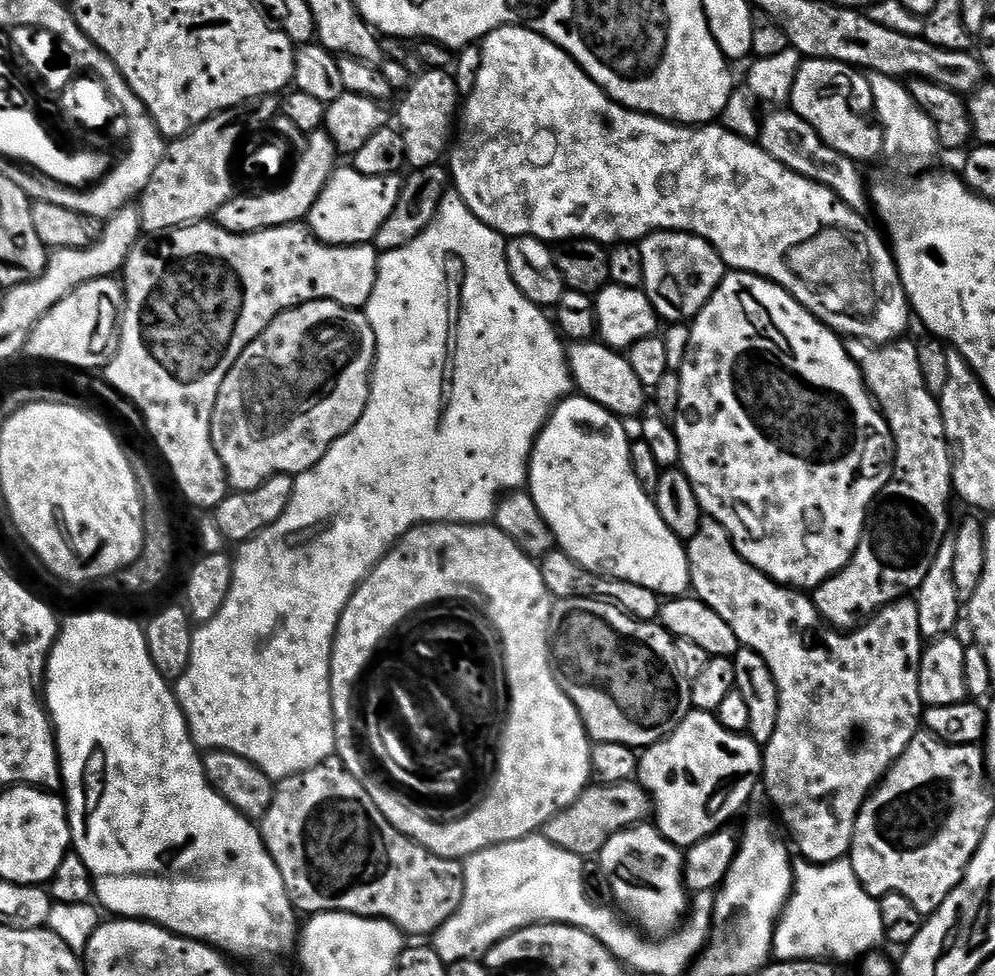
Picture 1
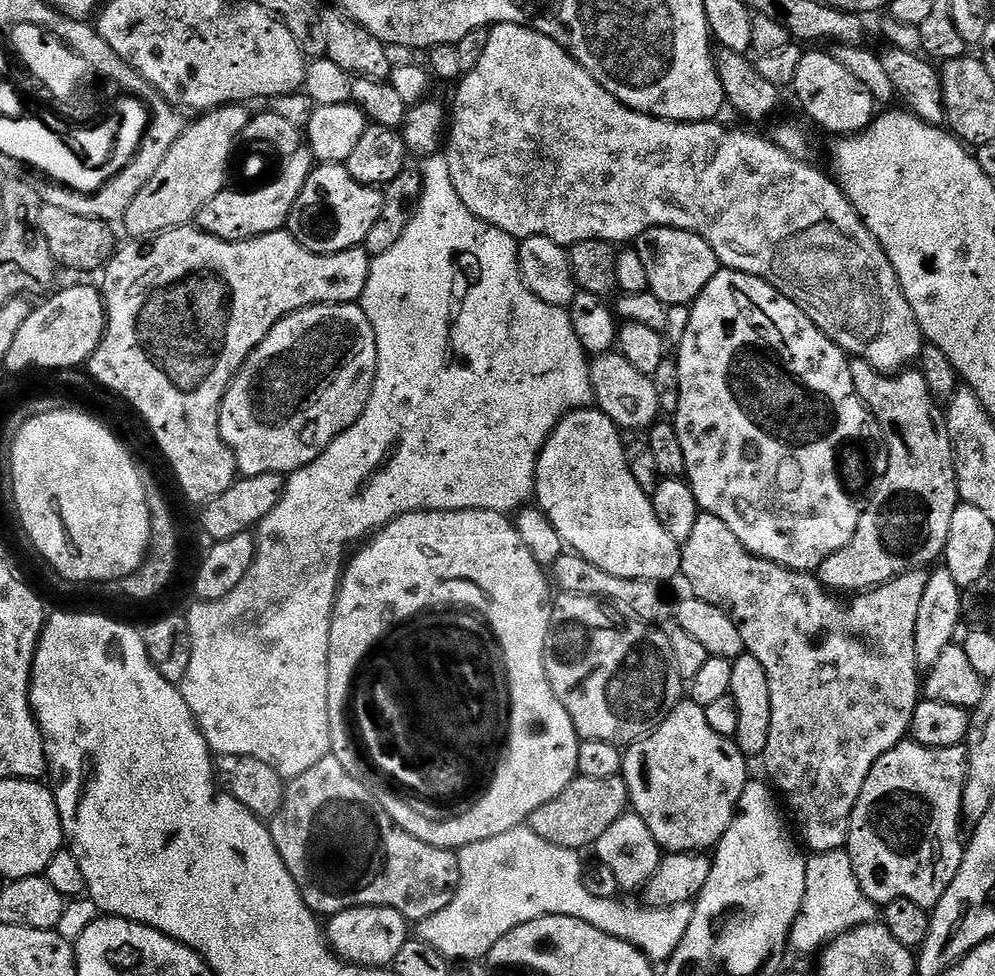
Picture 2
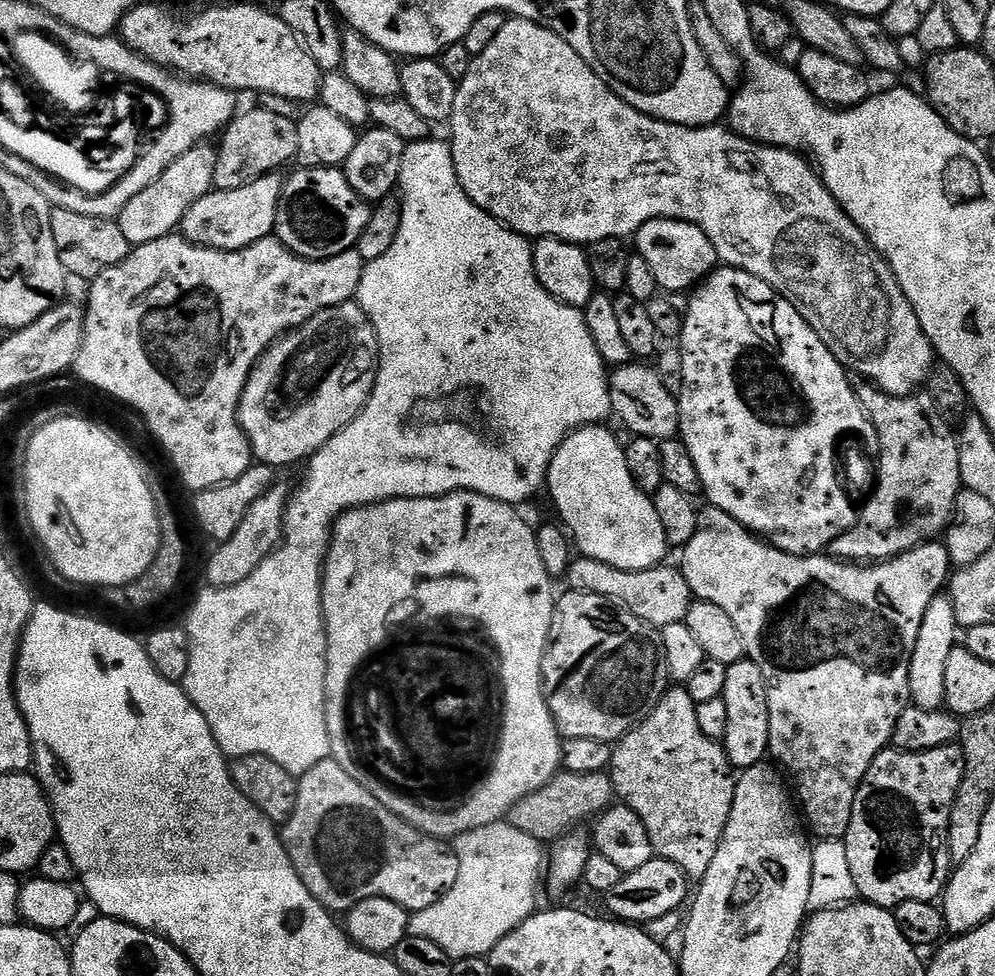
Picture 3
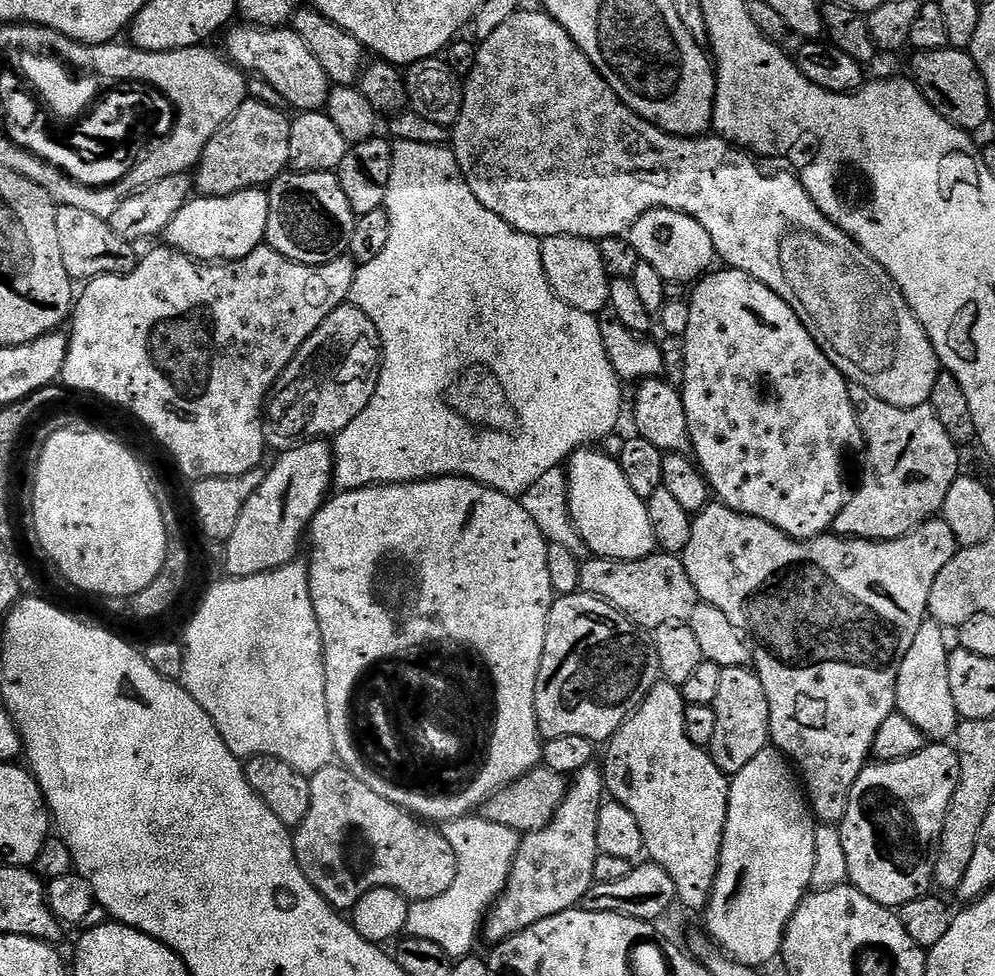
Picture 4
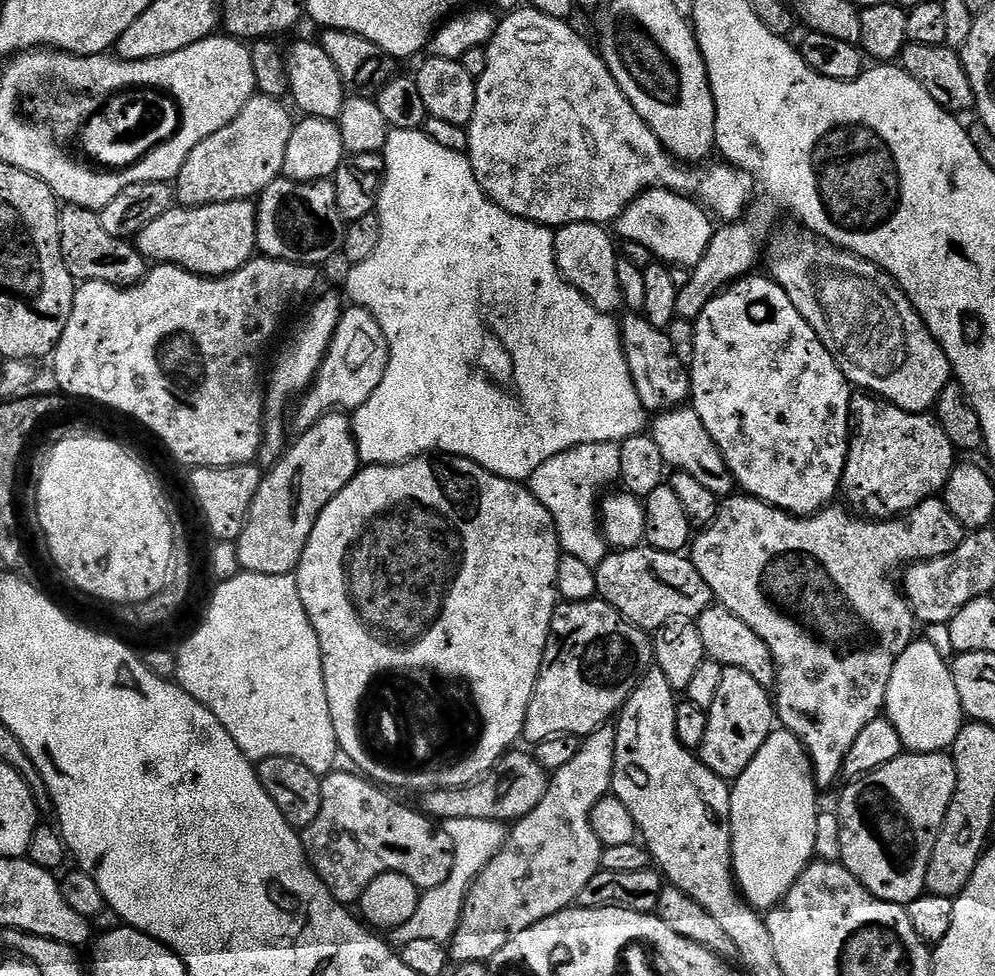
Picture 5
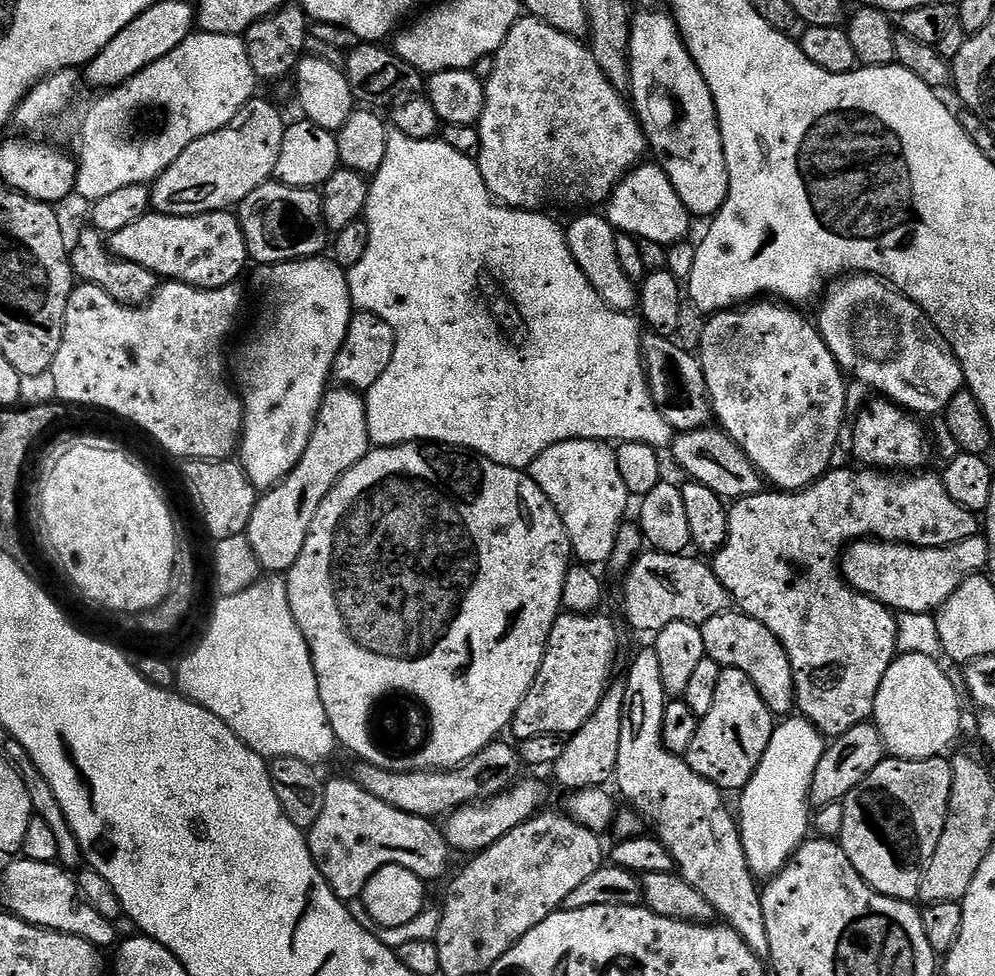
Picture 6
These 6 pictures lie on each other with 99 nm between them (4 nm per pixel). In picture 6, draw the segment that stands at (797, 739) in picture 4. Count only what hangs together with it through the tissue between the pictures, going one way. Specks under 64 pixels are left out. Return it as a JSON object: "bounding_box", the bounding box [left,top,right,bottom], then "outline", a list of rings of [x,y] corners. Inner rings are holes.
{"bounding_box":[710,466,978,738],"outline":[[[836,466],[814,481],[809,488],[801,488],[798,492],[761,490],[758,494],[735,501],[728,510],[730,534],[726,534],[726,542],[722,546],[722,550],[718,550],[710,560],[718,582],[722,582],[722,586],[726,586],[731,603],[745,616],[762,622],[762,626],[766,626],[766,630],[770,630],[770,634],[774,634],[774,638],[778,638],[778,642],[782,642],[792,663],[792,673],[796,683],[796,708],[799,715],[811,722],[819,732],[823,732],[828,738],[846,734],[851,728],[865,723],[871,717],[874,710],[874,698],[878,698],[878,686],[882,686],[882,678],[886,678],[886,670],[890,670],[892,661],[896,659],[900,644],[900,625],[893,609],[887,608],[885,604],[874,598],[855,592],[853,588],[848,587],[844,580],[844,573],[840,571],[839,563],[844,555],[845,547],[858,540],[875,538],[890,544],[913,544],[916,548],[945,548],[975,536],[978,532],[978,528],[976,528],[977,513],[967,512],[965,508],[958,506],[958,502],[954,502],[954,498],[950,498],[943,479],[939,475],[889,474],[884,470],[860,471],[864,472],[855,472],[852,468]]]}

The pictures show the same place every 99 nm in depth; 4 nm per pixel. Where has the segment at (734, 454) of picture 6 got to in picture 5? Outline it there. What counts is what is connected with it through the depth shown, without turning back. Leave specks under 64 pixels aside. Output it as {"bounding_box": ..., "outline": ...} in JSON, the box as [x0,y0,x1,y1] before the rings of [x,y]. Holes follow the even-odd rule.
{"bounding_box":[650,406,734,498],"outline":[[[690,406],[667,409],[651,421],[650,435],[658,442],[658,450],[662,450],[662,458],[669,469],[690,474],[700,485],[706,486],[715,496],[727,498],[733,495],[734,481],[730,474],[730,466],[726,466],[726,458],[722,458],[722,450],[710,438],[706,426],[702,426],[702,418]]]}

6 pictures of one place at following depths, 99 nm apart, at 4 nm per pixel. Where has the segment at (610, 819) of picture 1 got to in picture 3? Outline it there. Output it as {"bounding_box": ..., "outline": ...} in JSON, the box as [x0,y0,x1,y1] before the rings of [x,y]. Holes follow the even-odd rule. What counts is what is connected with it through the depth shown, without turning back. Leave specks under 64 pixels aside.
{"bounding_box":[510,770,614,842],"outline":[[[563,770],[556,773],[555,778],[546,782],[534,794],[526,794],[513,806],[510,823],[522,834],[530,834],[541,842],[563,840],[569,832],[579,829],[583,820],[591,821],[599,817],[607,808],[613,807],[614,789],[612,777],[608,772],[598,774],[574,774]]]}

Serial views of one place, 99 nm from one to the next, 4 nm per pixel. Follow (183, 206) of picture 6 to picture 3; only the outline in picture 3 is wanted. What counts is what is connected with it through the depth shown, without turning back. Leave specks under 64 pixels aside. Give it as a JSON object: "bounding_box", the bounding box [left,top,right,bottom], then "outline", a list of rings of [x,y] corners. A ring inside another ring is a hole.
{"bounding_box":[214,106,298,190],"outline":[[[255,106],[249,112],[241,111],[233,116],[228,127],[219,137],[218,151],[216,153],[216,169],[214,170],[214,185],[219,190],[238,190],[238,186],[246,186],[255,180],[261,180],[269,172],[283,169],[283,164],[293,163],[298,150],[298,130],[293,117],[283,116],[280,112],[271,112],[268,106]]]}

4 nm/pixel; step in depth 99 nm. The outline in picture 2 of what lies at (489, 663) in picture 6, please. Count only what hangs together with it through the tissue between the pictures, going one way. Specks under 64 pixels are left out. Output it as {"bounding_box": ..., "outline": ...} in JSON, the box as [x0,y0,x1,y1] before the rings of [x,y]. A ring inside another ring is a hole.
{"bounding_box":[326,508,581,852],"outline":[[[467,508],[457,512],[402,514],[391,520],[385,528],[381,528],[371,538],[365,539],[351,553],[344,575],[340,578],[340,589],[336,592],[336,605],[332,611],[328,685],[326,686],[332,743],[330,755],[338,758],[338,762],[342,762],[346,774],[365,782],[371,781],[373,769],[366,763],[363,755],[360,757],[356,753],[356,748],[348,737],[350,701],[354,696],[356,667],[363,662],[364,655],[366,660],[369,653],[381,643],[379,640],[395,624],[400,624],[411,616],[419,617],[425,610],[435,609],[432,608],[435,604],[463,606],[487,620],[504,658],[510,719],[506,724],[506,743],[502,749],[500,762],[496,765],[496,773],[492,776],[492,785],[486,790],[483,798],[473,808],[466,810],[466,814],[449,820],[435,820],[424,817],[419,807],[411,808],[402,797],[395,796],[388,788],[375,793],[382,810],[386,810],[386,814],[390,814],[392,821],[402,826],[406,834],[418,838],[418,842],[426,842],[426,846],[438,846],[442,850],[456,852],[474,842],[486,842],[486,838],[498,838],[498,834],[506,834],[510,830],[521,827],[532,817],[534,810],[538,810],[538,806],[546,806],[550,798],[558,798],[558,794],[562,794],[562,790],[566,790],[566,786],[570,786],[570,782],[576,779],[578,746],[581,737],[570,714],[566,714],[566,706],[558,702],[548,681],[544,665],[546,634],[550,630],[553,599],[554,588],[550,583],[549,573],[541,568],[538,562],[534,562],[530,550],[526,550],[526,546],[522,546],[522,538],[518,538],[515,523],[503,512]]]}

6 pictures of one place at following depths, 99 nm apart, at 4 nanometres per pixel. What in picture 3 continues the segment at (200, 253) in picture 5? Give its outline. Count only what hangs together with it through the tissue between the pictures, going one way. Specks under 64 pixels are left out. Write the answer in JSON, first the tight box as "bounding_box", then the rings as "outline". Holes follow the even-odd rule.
{"bounding_box":[179,171,285,252],"outline":[[[279,171],[269,172],[261,180],[250,182],[246,186],[238,186],[238,190],[213,190],[207,192],[190,210],[186,210],[186,218],[182,218],[179,231],[192,244],[210,250],[233,252],[246,246],[254,246],[254,242],[269,239],[276,230],[278,202],[284,189],[285,177]]]}

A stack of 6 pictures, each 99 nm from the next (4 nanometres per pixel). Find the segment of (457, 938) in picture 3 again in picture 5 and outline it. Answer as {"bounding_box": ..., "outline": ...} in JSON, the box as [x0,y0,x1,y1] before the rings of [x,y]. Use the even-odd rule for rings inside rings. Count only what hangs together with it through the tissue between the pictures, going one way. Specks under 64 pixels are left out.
{"bounding_box":[390,818,506,945],"outline":[[[454,818],[443,821],[442,827],[446,834],[450,834],[450,842],[454,842],[454,870],[450,870],[450,878],[446,878],[442,886],[429,888],[421,895],[418,910],[410,917],[410,922],[391,929],[390,940],[393,945],[415,942],[417,938],[447,945],[462,918],[464,903],[473,882],[496,857],[506,835],[505,825],[501,821],[486,818]]]}

